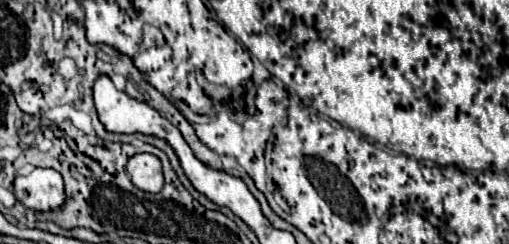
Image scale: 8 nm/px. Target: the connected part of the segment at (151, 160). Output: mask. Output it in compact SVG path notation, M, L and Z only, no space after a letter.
M134 154L128 160L128 172L132 182L146 192L160 192L164 186L162 178L162 162L154 154Z

